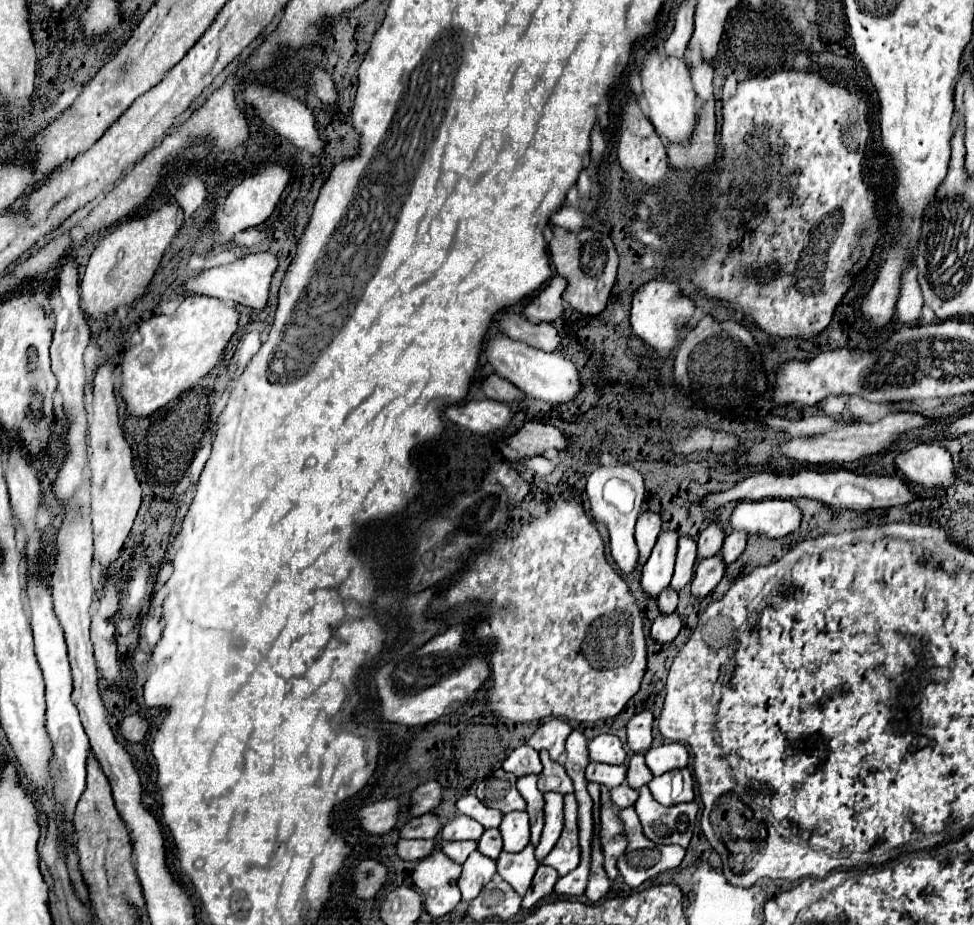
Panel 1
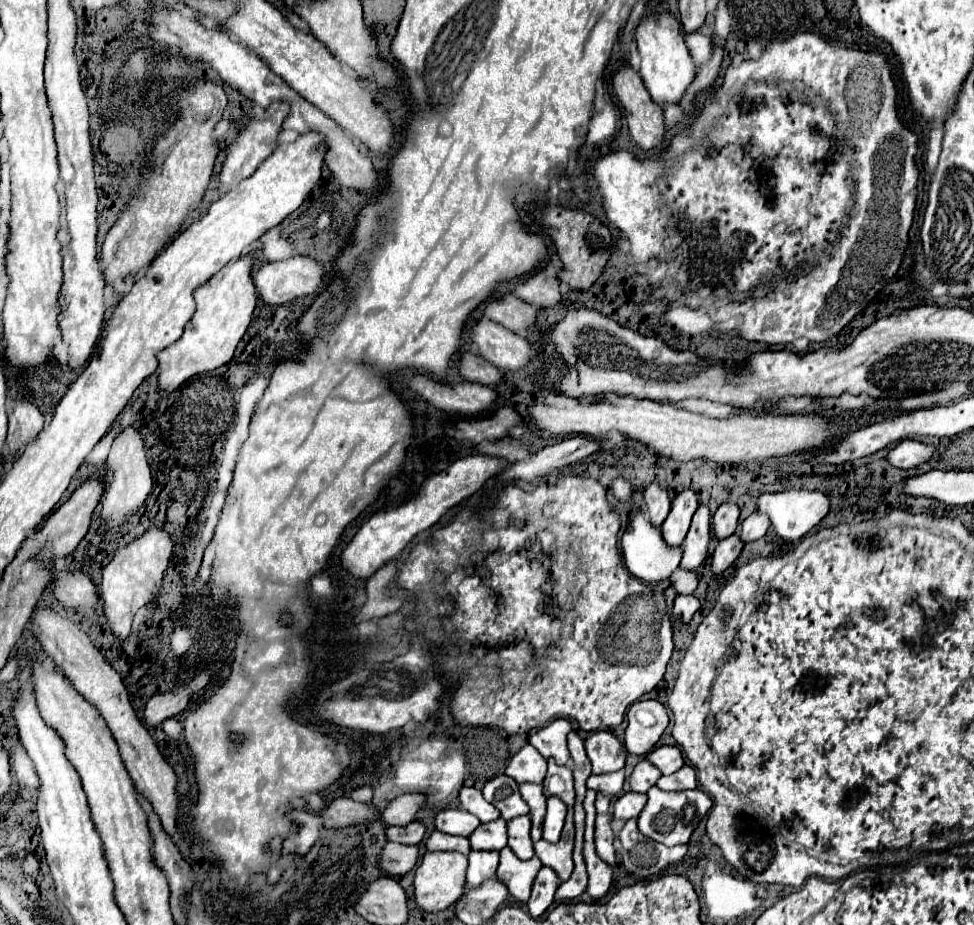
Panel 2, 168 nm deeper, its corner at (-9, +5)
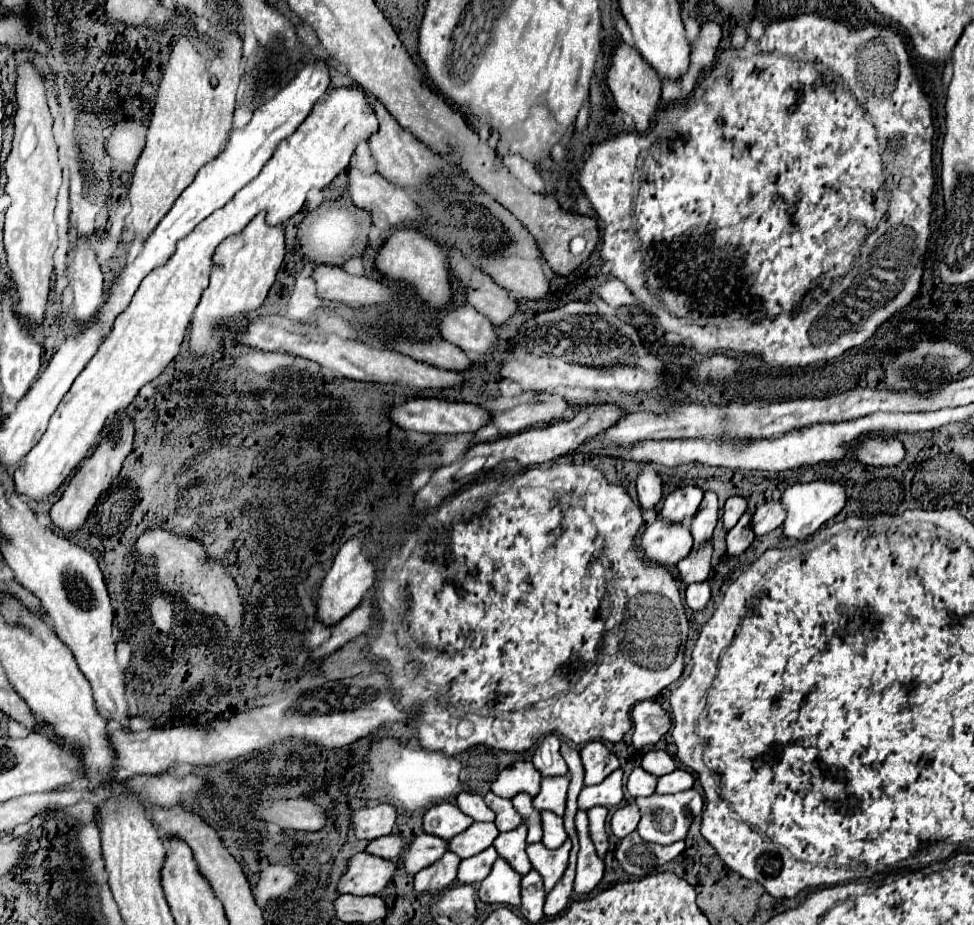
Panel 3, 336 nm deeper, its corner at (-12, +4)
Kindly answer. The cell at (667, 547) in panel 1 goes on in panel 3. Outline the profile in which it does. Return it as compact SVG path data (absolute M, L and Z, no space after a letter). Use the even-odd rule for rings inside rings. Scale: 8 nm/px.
M683 487L673 491L669 497L663 501L661 515L669 523L683 523L685 519L691 519L703 499L703 491L699 487Z

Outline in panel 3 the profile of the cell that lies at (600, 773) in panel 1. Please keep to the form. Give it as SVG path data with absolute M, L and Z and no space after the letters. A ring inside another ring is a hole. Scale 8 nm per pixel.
M623 769L613 771L603 783L583 787L579 793L579 809L591 809L595 805L613 807L623 799Z

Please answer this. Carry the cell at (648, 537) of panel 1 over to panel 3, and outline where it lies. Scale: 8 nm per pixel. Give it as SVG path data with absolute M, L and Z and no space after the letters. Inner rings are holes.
M645 467L643 473L637 479L637 493L639 493L639 503L645 509L657 509L657 505L663 499L663 485L659 475L651 469Z

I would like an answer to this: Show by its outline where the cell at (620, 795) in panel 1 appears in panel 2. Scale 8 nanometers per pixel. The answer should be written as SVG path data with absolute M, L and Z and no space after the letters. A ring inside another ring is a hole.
M628 792L624 796L620 796L614 804L614 818L616 820L630 820L630 818L638 818L638 814L642 812L646 804L646 794L634 794Z

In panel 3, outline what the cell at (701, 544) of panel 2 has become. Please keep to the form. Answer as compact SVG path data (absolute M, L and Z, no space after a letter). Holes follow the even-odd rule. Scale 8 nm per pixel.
M707 491L703 497L703 503L699 511L695 513L691 521L691 533L693 533L693 551L697 551L701 545L709 543L713 537L713 529L717 525L717 495Z

